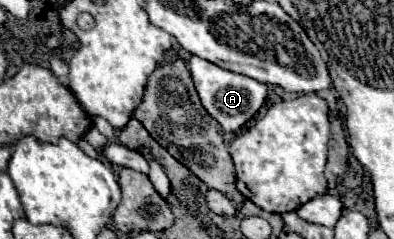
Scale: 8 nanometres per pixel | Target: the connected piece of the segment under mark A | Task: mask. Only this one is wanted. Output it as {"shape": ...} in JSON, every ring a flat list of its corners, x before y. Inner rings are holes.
{"shape":[[192,56,188,62,188,68,192,72,192,80,196,86,196,92,202,100,202,106,206,108,206,112,218,120,218,124,222,126,224,132,236,132,238,128,242,128,264,104,268,88,266,84,254,80,254,78,246,78,242,74,234,74,228,72,208,60,202,60,198,56]]}

